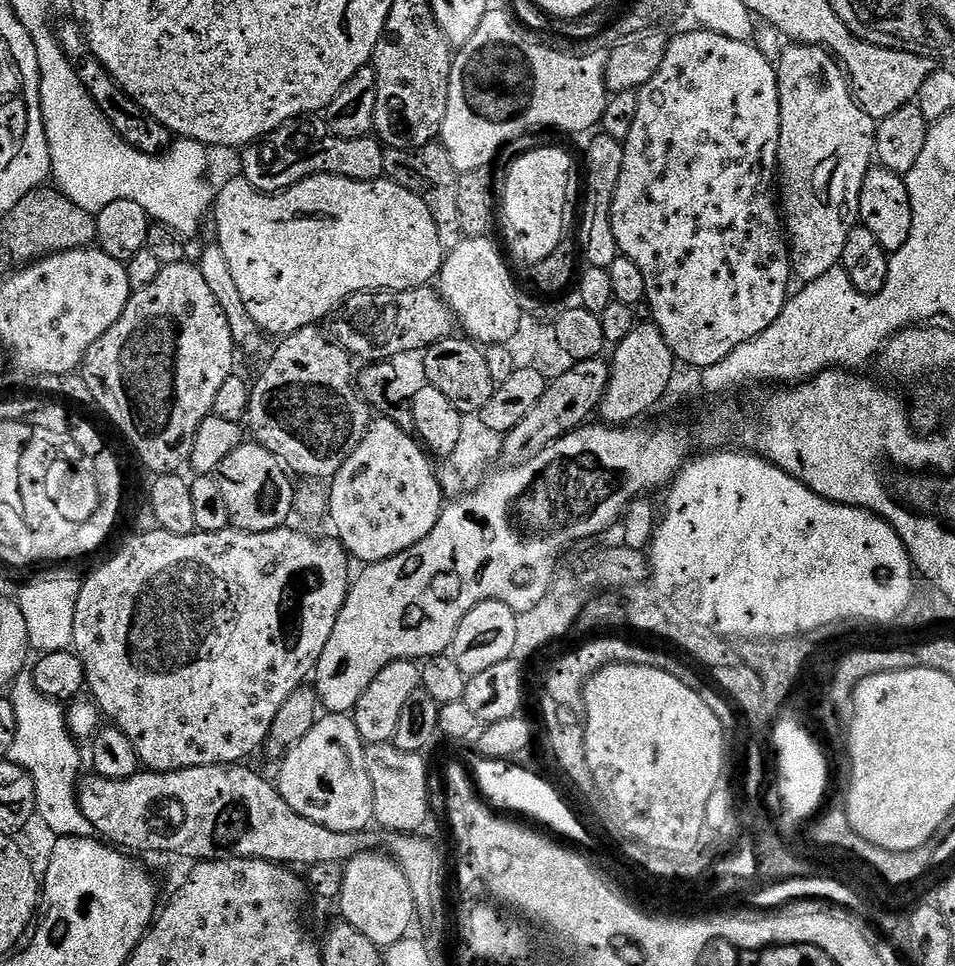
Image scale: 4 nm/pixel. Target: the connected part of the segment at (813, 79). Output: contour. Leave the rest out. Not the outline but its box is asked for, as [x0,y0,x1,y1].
[776,43,877,282]

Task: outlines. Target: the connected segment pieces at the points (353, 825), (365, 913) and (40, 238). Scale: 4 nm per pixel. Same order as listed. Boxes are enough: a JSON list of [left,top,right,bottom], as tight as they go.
[[278,714,375,832],[338,851,417,950],[6,186,97,262]]

